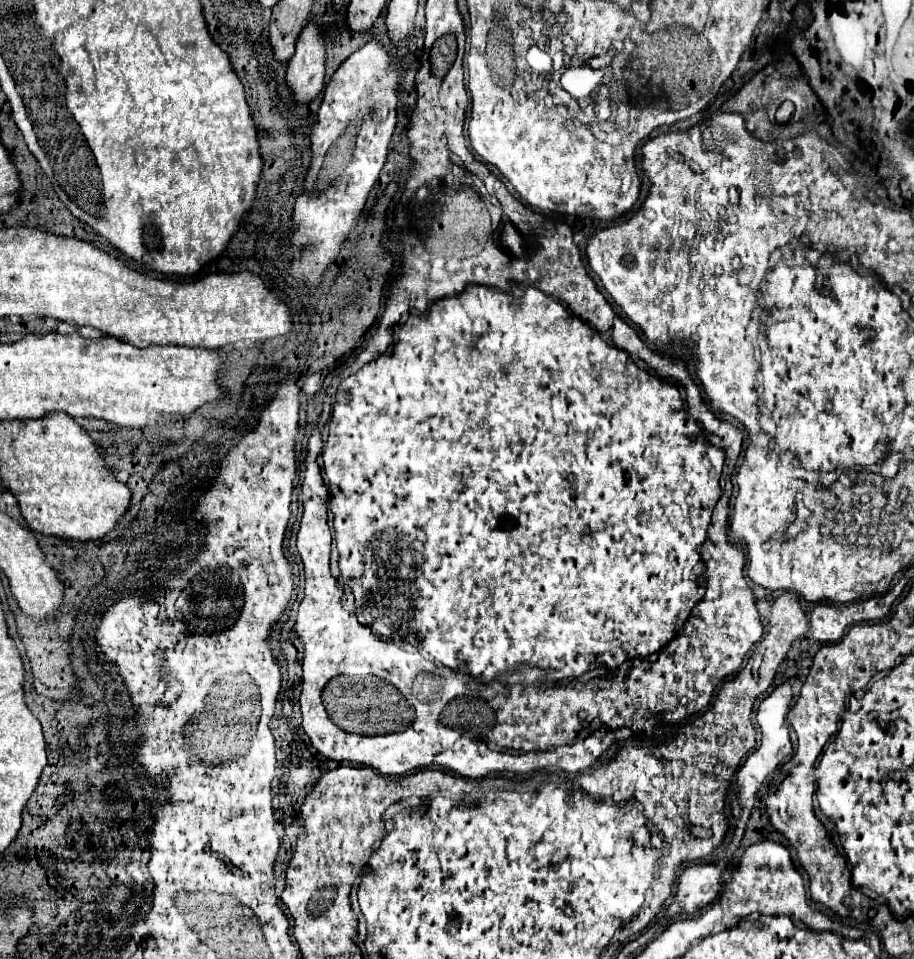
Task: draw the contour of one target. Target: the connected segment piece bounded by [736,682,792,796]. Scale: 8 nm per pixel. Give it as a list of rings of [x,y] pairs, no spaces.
[[[784,682],[778,688],[774,688],[774,692],[770,696],[766,696],[762,700],[762,704],[758,706],[756,720],[762,728],[762,744],[746,758],[746,762],[742,764],[742,768],[736,774],[738,796],[741,792],[747,793],[749,796],[757,795],[762,782],[770,775],[770,772],[776,770],[792,754],[792,742],[790,734],[788,734],[788,724],[786,724],[786,714],[790,710],[790,704],[792,704],[792,688],[788,686],[788,682]]]

